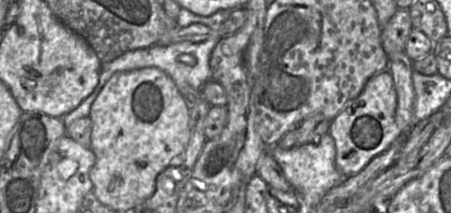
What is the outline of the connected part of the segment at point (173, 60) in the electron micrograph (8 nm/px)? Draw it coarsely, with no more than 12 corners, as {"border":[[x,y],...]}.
{"border":[[217,37],[153,45],[102,63],[98,84],[62,119],[66,128],[89,117],[106,82],[118,72],[156,67],[180,93],[210,79]]}

